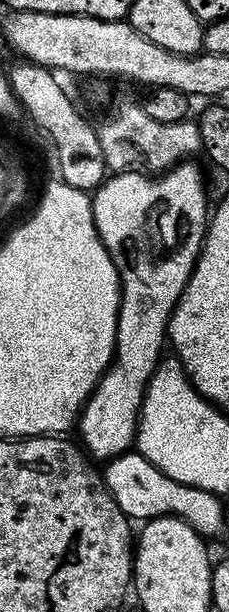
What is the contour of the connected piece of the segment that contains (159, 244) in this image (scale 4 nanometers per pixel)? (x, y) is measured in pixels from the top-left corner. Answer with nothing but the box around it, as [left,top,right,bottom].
[76,161,208,460]

